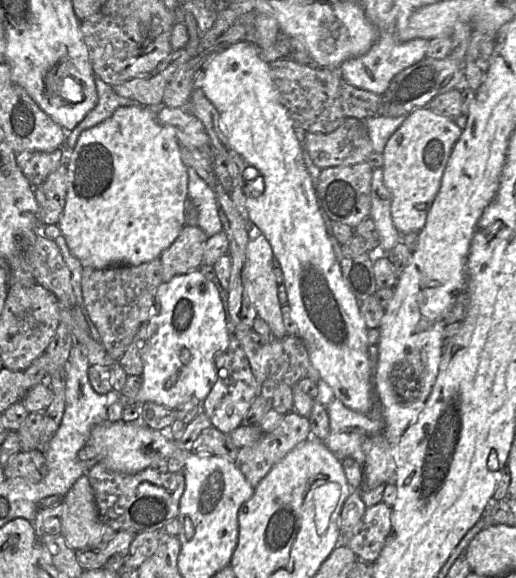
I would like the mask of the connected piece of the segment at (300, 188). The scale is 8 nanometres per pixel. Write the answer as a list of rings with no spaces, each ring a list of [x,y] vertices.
[[[238,42],[209,60],[202,72],[200,86],[216,107],[230,146],[255,168],[254,172],[247,173],[247,181],[255,180],[259,175],[263,179],[262,193],[256,197],[249,196],[246,200],[250,222],[267,239],[281,267],[290,318],[297,327],[297,336],[307,348],[312,366],[320,379],[331,388],[333,395],[346,407],[368,414],[373,408],[368,328],[361,315],[359,302],[348,287],[333,251],[321,206],[303,159],[303,144],[298,139],[295,124],[280,102],[278,90],[270,76],[269,64],[262,58],[256,45]]]

